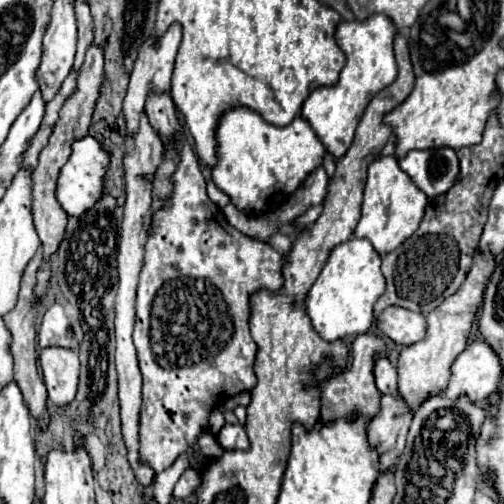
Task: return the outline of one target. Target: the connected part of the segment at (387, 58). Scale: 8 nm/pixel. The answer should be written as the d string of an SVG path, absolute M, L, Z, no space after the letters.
M372 14L364 22L344 20L336 26L336 42L346 54L346 66L340 72L338 84L320 86L312 90L302 106L302 116L316 130L324 148L334 156L334 160L340 158L346 152L346 148L352 144L354 130L370 98L378 94L382 88L386 88L388 84L392 84L394 76L398 74L394 50L392 50L392 42L396 34L398 28L384 14Z

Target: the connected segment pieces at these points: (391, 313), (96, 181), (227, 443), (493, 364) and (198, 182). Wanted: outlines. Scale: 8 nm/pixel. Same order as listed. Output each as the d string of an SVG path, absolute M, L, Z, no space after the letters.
M388 306L376 318L376 328L390 338L394 344L410 346L426 334L426 320L420 312L410 312L406 308Z
M82 136L72 142L72 154L68 162L62 166L58 174L58 186L56 186L56 198L68 216L80 218L96 202L104 198L104 192L106 192L104 182L110 168L110 160L112 160L112 154L104 148L102 140L96 140L94 136Z
M224 424L224 428L216 436L216 442L220 444L222 450L248 450L250 448L250 442L242 424Z
M476 340L450 366L450 380L442 394L452 400L468 396L470 402L484 404L488 394L498 388L500 374L502 366L494 350L484 340Z
M150 90L144 108L164 142L172 136L180 138L182 142L180 166L174 174L172 206L156 214L156 230L146 242L146 256L136 296L134 326L134 346L138 352L138 364L144 380L138 454L140 464L148 464L156 474L162 474L174 464L174 460L182 452L196 450L196 440L206 430L208 414L212 408L224 404L228 398L240 392L248 392L254 388L256 376L252 372L252 366L258 348L248 330L248 298L260 288L268 288L274 292L282 288L282 254L276 252L270 244L250 238L228 226L220 208L208 198L206 180L200 172L198 158L188 140L182 136L182 126L178 122L178 112L170 94L158 94Z

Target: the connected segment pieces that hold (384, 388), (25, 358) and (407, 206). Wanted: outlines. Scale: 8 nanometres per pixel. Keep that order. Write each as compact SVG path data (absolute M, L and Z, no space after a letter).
M378 356L376 364L374 364L374 378L376 378L376 386L382 394L394 394L396 382L398 382L398 372L396 368L390 364L390 360L386 356Z
M38 250L36 256L32 258L32 262L28 264L24 276L22 276L22 288L20 288L20 296L18 296L18 304L12 312L8 312L4 316L4 324L6 328L10 330L12 334L12 342L10 342L10 354L14 358L14 382L18 384L20 392L22 392L22 398L24 398L24 404L28 406L30 410L30 416L36 420L36 426L38 430L46 430L48 428L48 422L50 422L50 414L48 414L48 408L46 408L46 386L44 382L40 380L38 376L38 370L36 370L36 332L34 332L34 324L36 324L36 314L38 314L38 308L40 304L34 302L34 294L32 294L32 288L36 284L36 272L40 268L40 262L42 262L42 252Z
M376 156L368 164L368 178L364 186L364 200L362 200L362 218L354 230L358 238L368 238L378 254L386 254L396 250L406 238L410 238L424 212L430 204L428 196L412 182L412 178L398 168L394 156Z

